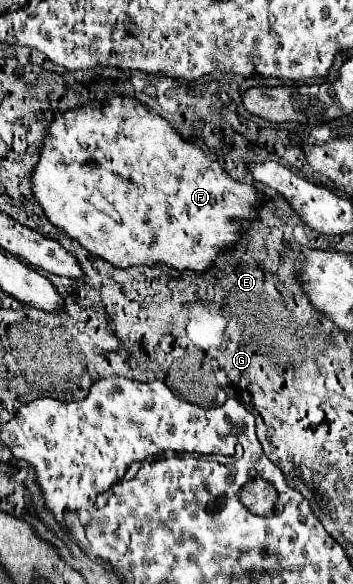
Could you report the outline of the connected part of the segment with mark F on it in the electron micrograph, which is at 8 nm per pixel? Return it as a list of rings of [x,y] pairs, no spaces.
[[[122,96],[108,100],[102,108],[92,104],[64,114],[56,112],[42,146],[40,162],[32,172],[32,184],[34,198],[54,226],[62,228],[94,256],[120,268],[166,262],[178,270],[204,272],[214,266],[218,252],[232,248],[238,240],[234,218],[254,218],[252,206],[262,198],[252,186],[234,182],[220,168],[212,152],[186,142],[158,114],[146,110],[138,100]]]

